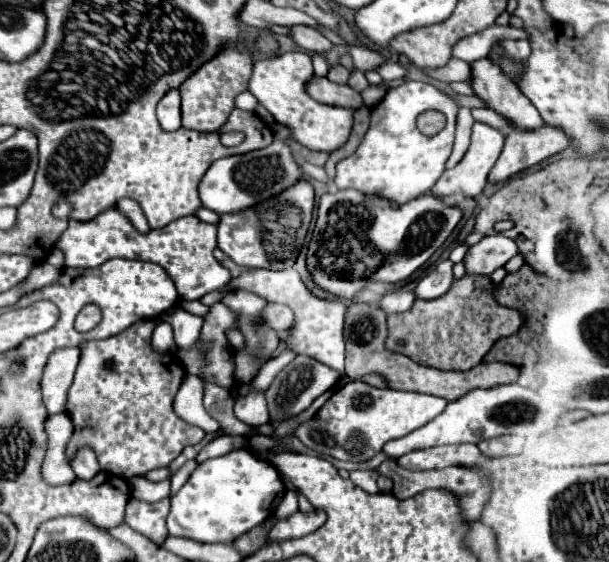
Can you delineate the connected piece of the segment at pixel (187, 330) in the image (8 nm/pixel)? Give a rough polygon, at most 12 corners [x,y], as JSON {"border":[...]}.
{"border":[[174,307],[162,319],[172,325],[178,349],[198,341],[202,317]]}

